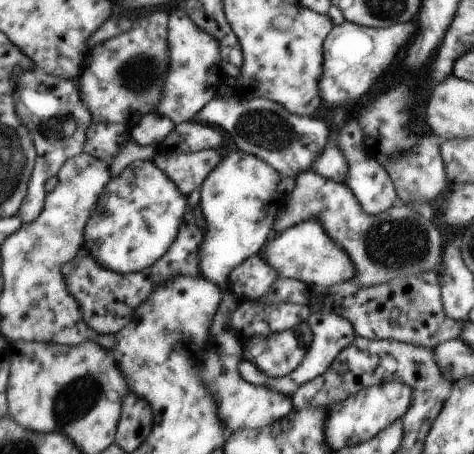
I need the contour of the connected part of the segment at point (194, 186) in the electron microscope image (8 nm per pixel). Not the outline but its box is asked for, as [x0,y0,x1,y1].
[152,149,221,196]

